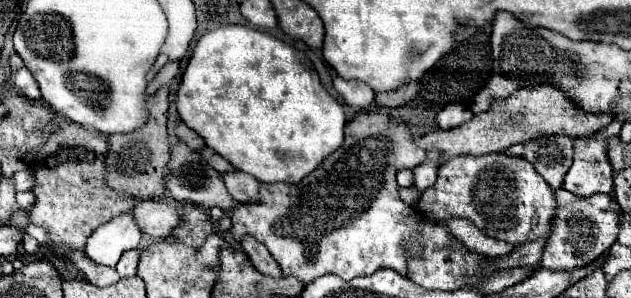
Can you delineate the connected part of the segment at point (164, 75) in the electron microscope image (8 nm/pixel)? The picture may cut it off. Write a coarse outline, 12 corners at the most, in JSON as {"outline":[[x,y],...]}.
{"outline":[[169,62],[159,70],[147,86],[147,96],[155,94],[159,86],[169,84],[179,72],[177,62]]}

